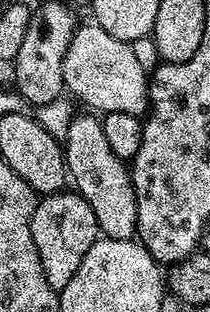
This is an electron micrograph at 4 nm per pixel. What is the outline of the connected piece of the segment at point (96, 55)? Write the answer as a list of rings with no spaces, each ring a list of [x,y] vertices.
[[[98,24],[90,25],[80,25],[76,29],[73,40],[65,52],[65,60],[63,61],[64,87],[68,91],[72,90],[76,94],[74,97],[80,103],[83,101],[87,105],[84,107],[90,108],[92,111],[103,114],[129,112],[140,116],[146,115],[149,110],[149,74],[144,70],[141,60],[135,54],[134,45],[130,42],[117,40],[117,36],[109,36],[109,32],[105,32],[105,28],[101,28]]]

